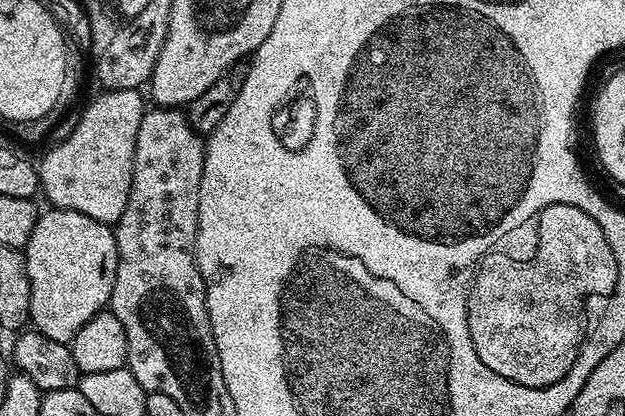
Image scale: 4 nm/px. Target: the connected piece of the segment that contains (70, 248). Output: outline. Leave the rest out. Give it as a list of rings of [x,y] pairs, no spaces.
[[[48,210],[40,212],[25,250],[31,280],[30,324],[34,332],[69,343],[93,315],[108,308],[119,252],[112,226],[89,219],[81,211]]]

